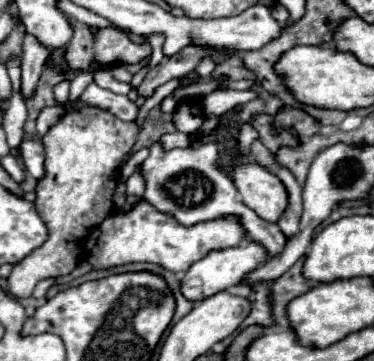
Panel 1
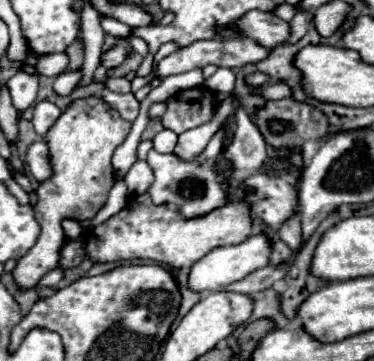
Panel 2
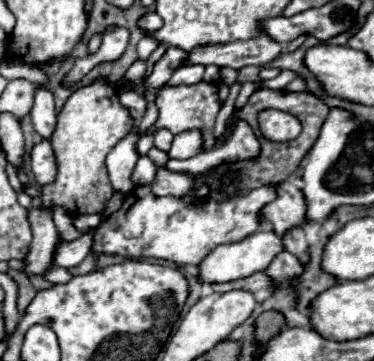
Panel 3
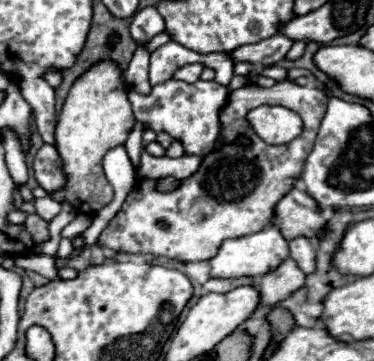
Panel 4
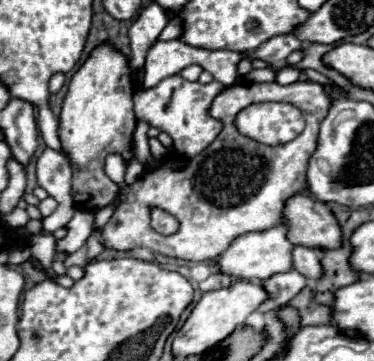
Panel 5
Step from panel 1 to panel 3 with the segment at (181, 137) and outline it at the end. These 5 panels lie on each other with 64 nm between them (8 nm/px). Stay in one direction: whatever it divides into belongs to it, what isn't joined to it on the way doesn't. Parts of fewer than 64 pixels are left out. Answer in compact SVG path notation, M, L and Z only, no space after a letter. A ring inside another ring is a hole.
M154 130L154 146L168 152L170 150L170 144L172 144L172 138L174 134L168 132L168 130Z

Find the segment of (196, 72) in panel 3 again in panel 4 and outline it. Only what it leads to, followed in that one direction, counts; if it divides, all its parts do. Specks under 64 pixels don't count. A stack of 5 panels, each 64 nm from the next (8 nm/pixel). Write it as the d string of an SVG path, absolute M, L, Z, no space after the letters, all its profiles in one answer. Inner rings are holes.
M188 64L184 68L180 68L180 72L176 72L176 80L184 80L184 82L196 82L200 78L200 72L204 70L202 64Z

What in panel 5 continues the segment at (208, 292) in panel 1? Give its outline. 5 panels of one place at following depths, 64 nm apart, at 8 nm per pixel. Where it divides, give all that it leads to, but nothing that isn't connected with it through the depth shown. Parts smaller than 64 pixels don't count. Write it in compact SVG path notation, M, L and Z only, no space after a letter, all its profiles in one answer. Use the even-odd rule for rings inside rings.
M278 224L270 230L264 232L252 232L252 234L244 234L240 238L236 238L230 248L220 254L218 258L218 268L220 272L234 276L234 278L242 278L242 280L266 280L268 276L276 274L276 272L288 272L292 270L292 250L294 246L290 244L290 240L286 238L288 234L288 226L286 224Z

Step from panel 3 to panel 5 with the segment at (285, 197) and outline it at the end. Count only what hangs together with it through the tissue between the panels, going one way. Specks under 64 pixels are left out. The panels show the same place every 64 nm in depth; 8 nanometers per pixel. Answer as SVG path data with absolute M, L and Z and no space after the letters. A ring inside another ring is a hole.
M304 192L292 196L284 206L288 240L294 246L316 250L342 248L342 228L338 218L326 210L324 202L310 200Z

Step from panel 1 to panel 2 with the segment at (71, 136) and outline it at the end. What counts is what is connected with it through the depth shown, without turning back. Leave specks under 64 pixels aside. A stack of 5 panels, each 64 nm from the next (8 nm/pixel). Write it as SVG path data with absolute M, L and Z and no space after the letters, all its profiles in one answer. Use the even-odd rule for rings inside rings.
M86 96L74 100L56 124L48 130L46 142L50 148L50 162L54 168L54 176L42 182L36 190L38 204L34 206L36 222L40 224L40 236L36 244L28 250L24 258L18 260L14 268L14 280L22 288L32 288L40 282L40 278L48 272L58 268L60 248L64 246L62 234L62 218L72 220L86 220L92 218L102 206L104 200L114 186L114 172L112 172L112 152L120 146L130 132L132 122L124 120L116 108L112 108L102 96Z

